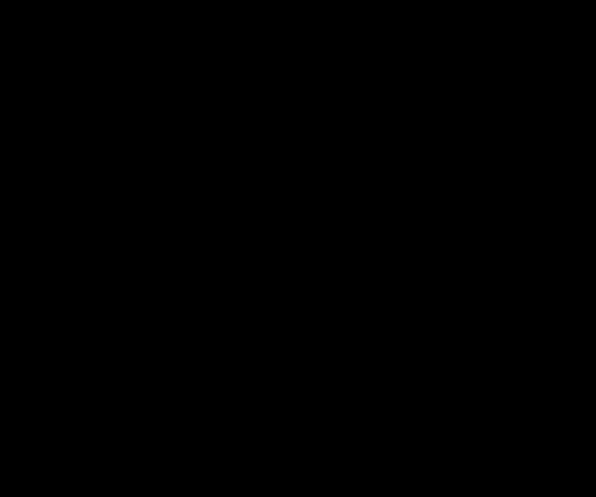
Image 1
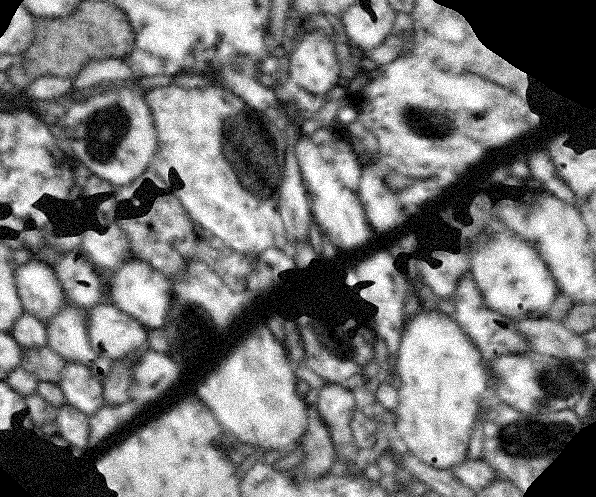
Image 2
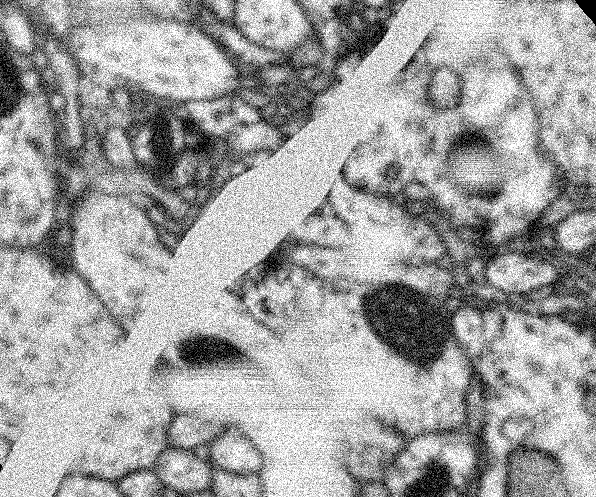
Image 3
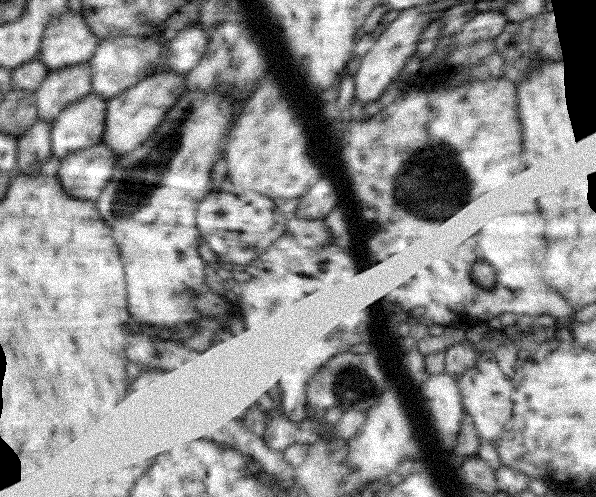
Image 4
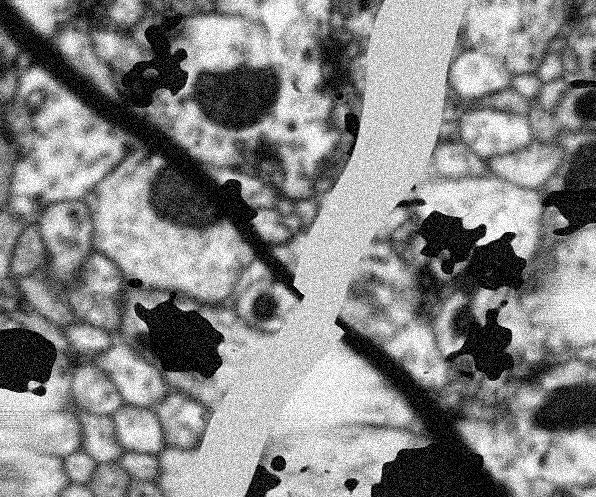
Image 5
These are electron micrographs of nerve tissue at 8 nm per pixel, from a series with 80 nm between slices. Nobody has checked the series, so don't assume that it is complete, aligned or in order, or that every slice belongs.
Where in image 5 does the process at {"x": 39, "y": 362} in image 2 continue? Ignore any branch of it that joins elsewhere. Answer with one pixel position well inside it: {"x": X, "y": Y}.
{"x": 110, "y": 484}

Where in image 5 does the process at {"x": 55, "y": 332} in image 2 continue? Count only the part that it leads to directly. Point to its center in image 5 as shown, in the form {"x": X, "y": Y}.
{"x": 99, "y": 439}

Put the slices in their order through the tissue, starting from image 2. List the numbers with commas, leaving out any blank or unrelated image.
2, 3, 4, 5

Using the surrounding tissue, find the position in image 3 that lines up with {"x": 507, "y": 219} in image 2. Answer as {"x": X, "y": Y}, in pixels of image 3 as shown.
{"x": 321, "y": 27}

